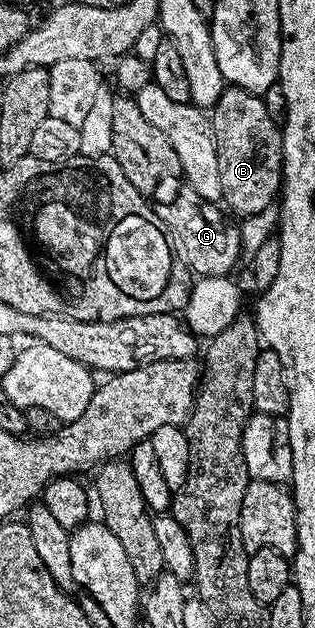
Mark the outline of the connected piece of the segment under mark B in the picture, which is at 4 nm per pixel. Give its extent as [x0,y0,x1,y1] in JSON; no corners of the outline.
[209,85,283,215]

